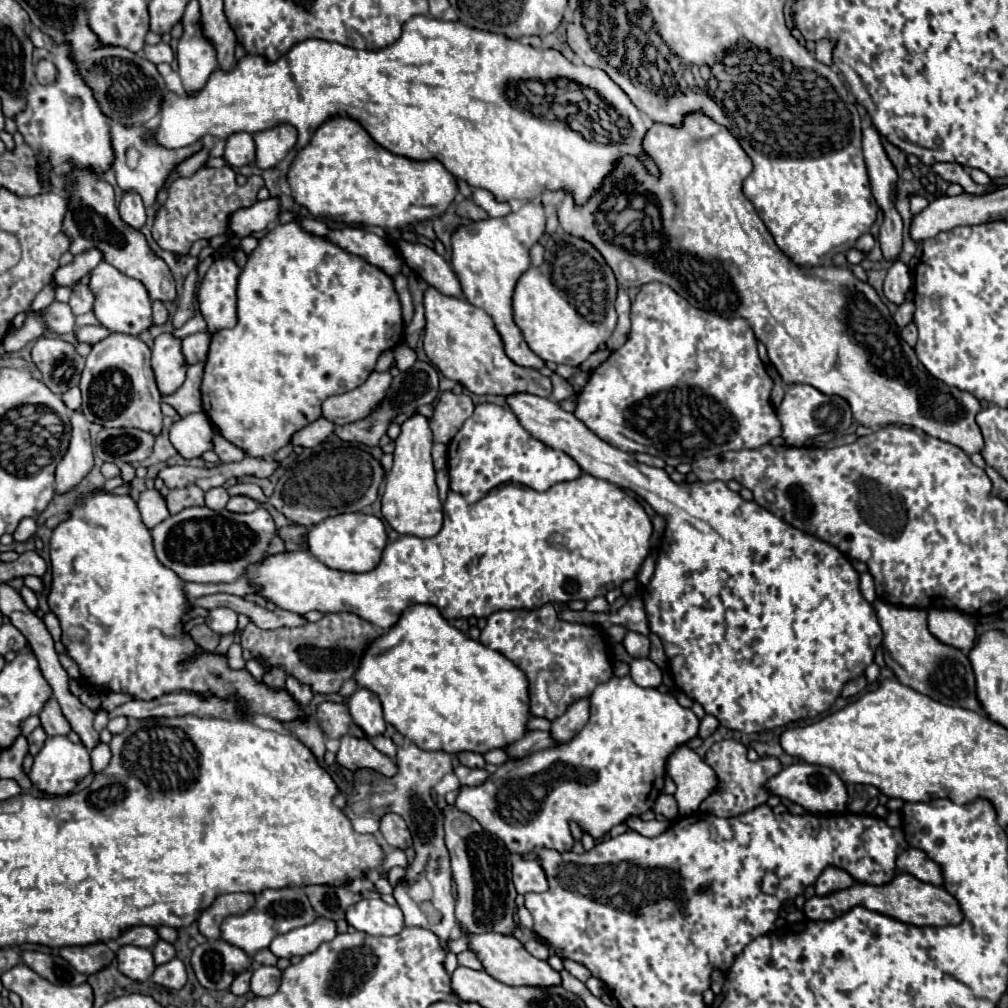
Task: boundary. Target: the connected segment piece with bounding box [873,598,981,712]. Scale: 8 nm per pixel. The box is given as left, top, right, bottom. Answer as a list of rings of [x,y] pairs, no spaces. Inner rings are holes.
[[[879,598],[873,602],[875,614],[883,630],[885,662],[895,672],[897,680],[937,702],[947,706],[961,706],[967,710],[979,712],[979,700],[975,692],[975,676],[969,664],[969,658],[953,646],[939,642],[927,628],[927,612],[919,608],[891,606]]]

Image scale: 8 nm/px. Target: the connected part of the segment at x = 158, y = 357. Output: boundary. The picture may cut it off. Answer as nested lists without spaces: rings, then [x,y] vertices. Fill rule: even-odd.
[[[161,334],[155,338],[153,372],[157,378],[159,392],[163,396],[173,394],[185,382],[187,362],[181,354],[181,340],[179,338],[173,338],[171,334]]]

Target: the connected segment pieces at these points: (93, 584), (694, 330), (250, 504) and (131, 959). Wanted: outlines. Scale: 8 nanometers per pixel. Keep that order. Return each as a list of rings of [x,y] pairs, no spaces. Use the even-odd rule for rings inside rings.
[[[93,490],[93,492],[87,492],[87,494],[81,494],[77,504],[69,510],[69,518],[63,520],[61,524],[57,524],[53,528],[53,534],[51,534],[51,572],[53,572],[53,584],[51,584],[51,592],[49,592],[49,608],[51,612],[59,618],[61,622],[61,628],[63,628],[63,644],[67,648],[67,654],[79,664],[79,670],[81,670],[81,678],[89,684],[89,686],[109,686],[111,692],[125,692],[125,694],[131,694],[135,696],[137,700],[153,700],[153,698],[159,698],[167,692],[175,692],[175,690],[193,690],[197,694],[203,694],[203,696],[221,696],[221,698],[231,698],[233,694],[239,696],[239,704],[243,706],[243,710],[247,714],[265,714],[265,716],[271,716],[275,720],[293,720],[293,718],[301,718],[305,712],[293,702],[293,698],[285,692],[285,690],[279,690],[279,692],[273,692],[271,688],[267,688],[265,684],[257,684],[251,674],[247,670],[231,670],[227,666],[227,660],[225,656],[217,656],[217,654],[203,654],[203,656],[195,656],[193,660],[193,654],[195,654],[195,642],[191,640],[189,634],[183,634],[181,628],[181,616],[183,612],[187,612],[187,598],[185,598],[185,592],[181,588],[181,580],[179,576],[165,568],[157,558],[155,558],[155,552],[153,552],[153,542],[151,542],[151,534],[147,530],[147,526],[143,526],[143,520],[139,516],[139,510],[137,510],[137,502],[131,498],[131,496],[117,496],[117,494],[109,494],[105,490]]]
[[[651,282],[651,284],[645,284],[639,290],[635,302],[631,304],[631,332],[629,332],[627,342],[619,350],[613,350],[611,356],[591,372],[589,382],[583,386],[583,390],[577,396],[575,416],[593,434],[597,434],[603,442],[607,442],[607,444],[611,444],[611,446],[615,446],[623,452],[629,452],[629,454],[645,452],[645,454],[663,458],[669,466],[677,466],[681,462],[693,464],[701,456],[705,458],[705,456],[715,456],[715,454],[721,454],[721,452],[727,452],[727,450],[759,448],[759,446],[767,444],[771,438],[781,436],[781,424],[775,416],[775,410],[773,410],[771,402],[769,402],[771,386],[773,386],[773,382],[771,382],[771,378],[765,370],[765,364],[761,362],[761,358],[757,354],[757,338],[755,338],[755,334],[753,334],[747,320],[743,320],[743,318],[721,318],[721,316],[715,316],[715,314],[707,314],[707,312],[691,306],[685,298],[681,298],[669,286],[659,284],[659,282]]]
[[[231,496],[225,508],[231,512],[253,512],[259,508],[259,502],[255,502],[253,498],[247,498],[247,496]]]
[[[121,946],[117,950],[117,964],[125,976],[139,982],[149,980],[155,970],[151,950],[139,948],[139,946]]]

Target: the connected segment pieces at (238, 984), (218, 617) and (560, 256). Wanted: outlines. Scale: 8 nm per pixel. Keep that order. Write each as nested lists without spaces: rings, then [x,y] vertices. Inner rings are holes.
[[[247,970],[247,972],[235,976],[235,982],[231,984],[231,992],[233,992],[233,994],[239,994],[239,996],[241,996],[241,994],[247,994],[247,992],[249,992],[251,972],[253,972],[253,970]]]
[[[215,608],[205,616],[205,624],[219,636],[233,634],[237,630],[237,612],[231,608]]]
[[[563,232],[563,242],[557,236],[545,236],[545,262],[537,268],[527,268],[521,278],[517,280],[513,292],[513,320],[521,330],[523,340],[527,346],[545,362],[555,364],[569,364],[577,366],[589,358],[595,350],[599,350],[607,338],[613,334],[617,324],[617,312],[613,300],[617,296],[617,282],[607,266],[605,258],[587,244],[583,238],[575,238],[573,234]]]

